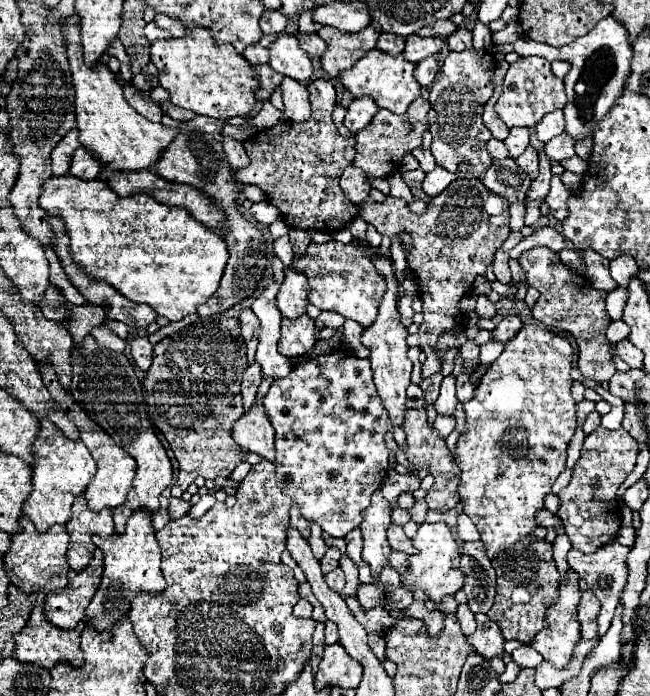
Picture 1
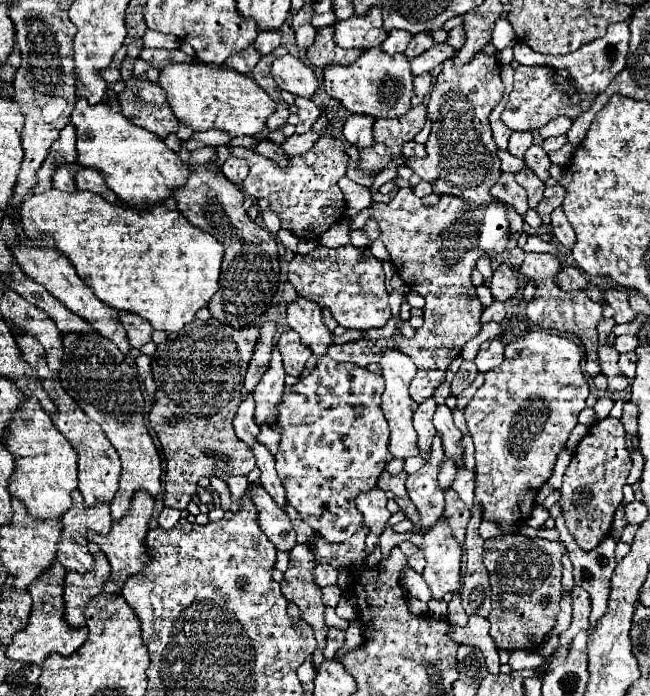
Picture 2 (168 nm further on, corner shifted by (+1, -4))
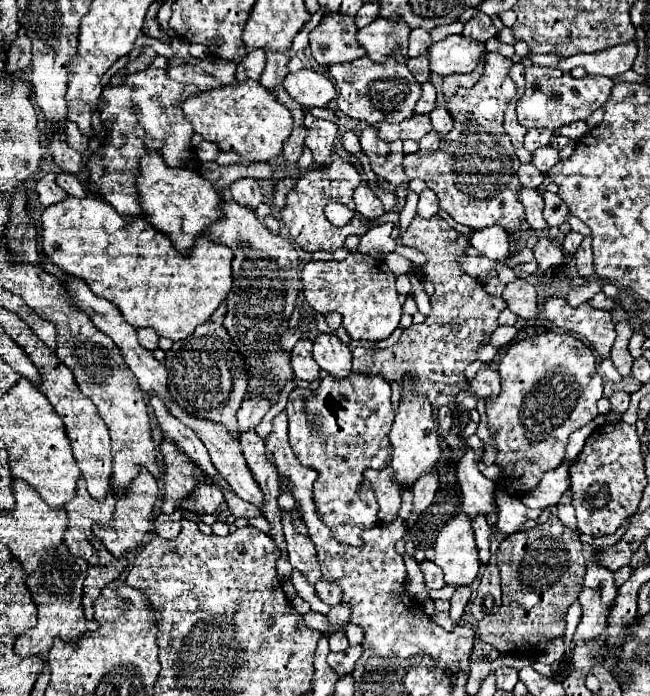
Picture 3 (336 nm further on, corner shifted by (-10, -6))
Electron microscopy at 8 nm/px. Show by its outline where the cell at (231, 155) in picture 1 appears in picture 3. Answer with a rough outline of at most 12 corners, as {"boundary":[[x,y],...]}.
{"boundary":[[239,178],[229,188],[233,200],[255,210],[263,194],[255,178]]}

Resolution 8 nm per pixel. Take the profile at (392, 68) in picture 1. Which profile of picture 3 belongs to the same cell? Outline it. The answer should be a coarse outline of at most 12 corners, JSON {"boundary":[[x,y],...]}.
{"boundary":[[407,62],[329,68],[347,116],[403,122],[421,84]]}

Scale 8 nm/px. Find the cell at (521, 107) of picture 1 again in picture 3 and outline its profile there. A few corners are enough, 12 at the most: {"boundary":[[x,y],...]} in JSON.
{"boundary":[[531,66],[517,118],[559,130],[601,108],[605,76]]}

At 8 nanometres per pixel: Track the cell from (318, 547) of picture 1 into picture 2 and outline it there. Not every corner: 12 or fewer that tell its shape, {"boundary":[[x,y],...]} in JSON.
{"boundary":[[296,544],[280,580],[286,600],[314,630],[314,670],[324,662],[328,626],[320,588],[312,584],[312,552]]}

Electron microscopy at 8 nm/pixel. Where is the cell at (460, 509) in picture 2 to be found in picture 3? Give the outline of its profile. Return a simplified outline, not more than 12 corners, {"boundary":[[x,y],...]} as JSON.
{"boundary":[[485,516],[471,520],[479,560],[489,562],[489,526]]}

